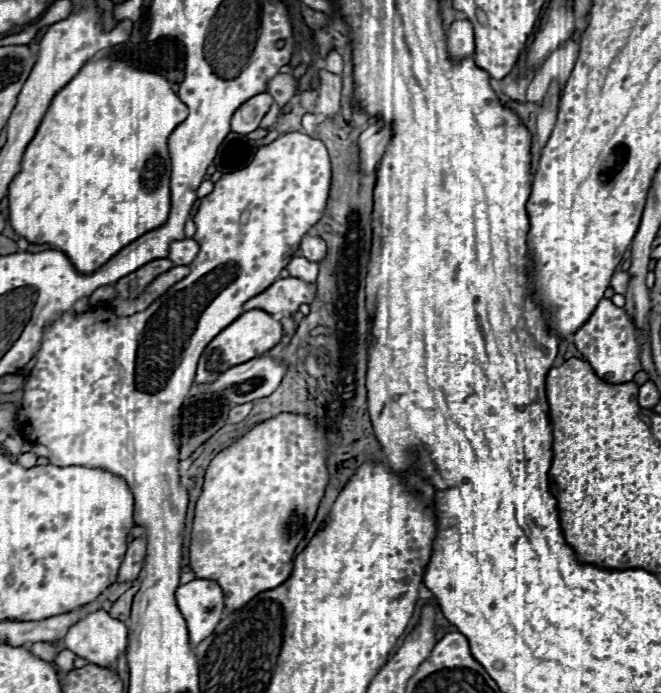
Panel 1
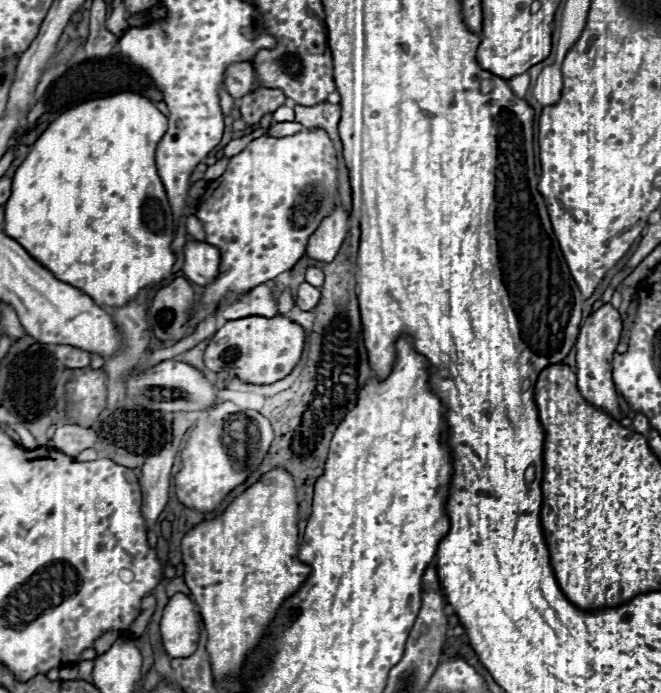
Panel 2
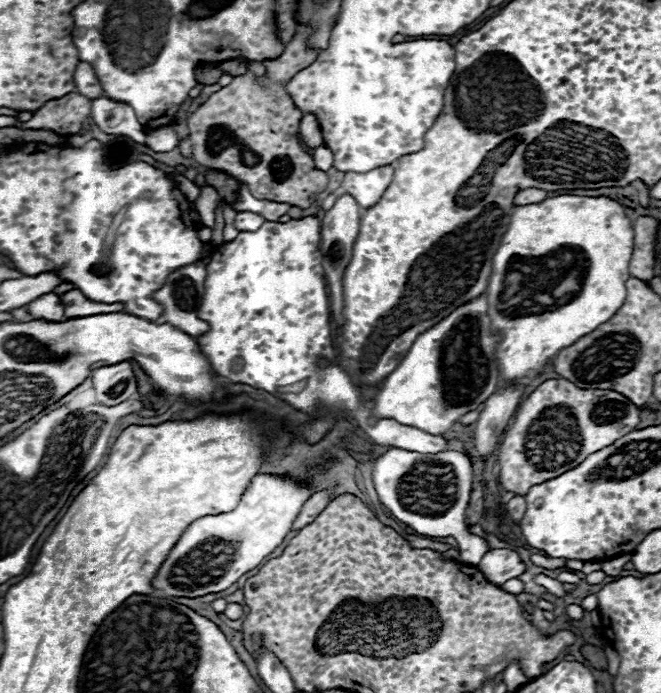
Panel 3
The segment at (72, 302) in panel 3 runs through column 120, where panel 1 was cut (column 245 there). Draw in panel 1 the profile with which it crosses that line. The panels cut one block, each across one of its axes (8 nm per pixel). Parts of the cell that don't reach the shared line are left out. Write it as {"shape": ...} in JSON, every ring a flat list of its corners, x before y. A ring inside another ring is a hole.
{"shape":[[280,278,262,294,254,296,244,304,244,310,264,310,268,314,284,312,288,316,296,314,302,304,310,304,316,296,316,284,308,284,300,278]]}

